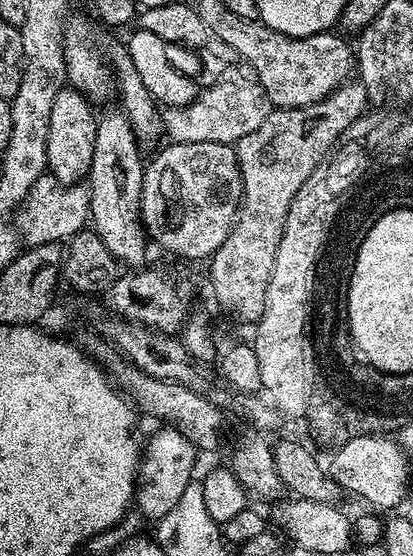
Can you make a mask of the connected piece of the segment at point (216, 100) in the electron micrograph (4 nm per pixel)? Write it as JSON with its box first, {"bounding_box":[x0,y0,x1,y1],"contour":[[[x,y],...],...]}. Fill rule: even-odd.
{"bounding_box":[160,80,272,145],"contour":[[[226,80],[223,84],[214,84],[211,88],[203,87],[198,96],[188,106],[166,108],[161,113],[160,124],[170,135],[169,139],[176,144],[184,142],[220,142],[237,145],[244,134],[252,134],[252,130],[260,127],[260,122],[272,111],[269,98],[257,82],[237,84],[234,80]]]}

